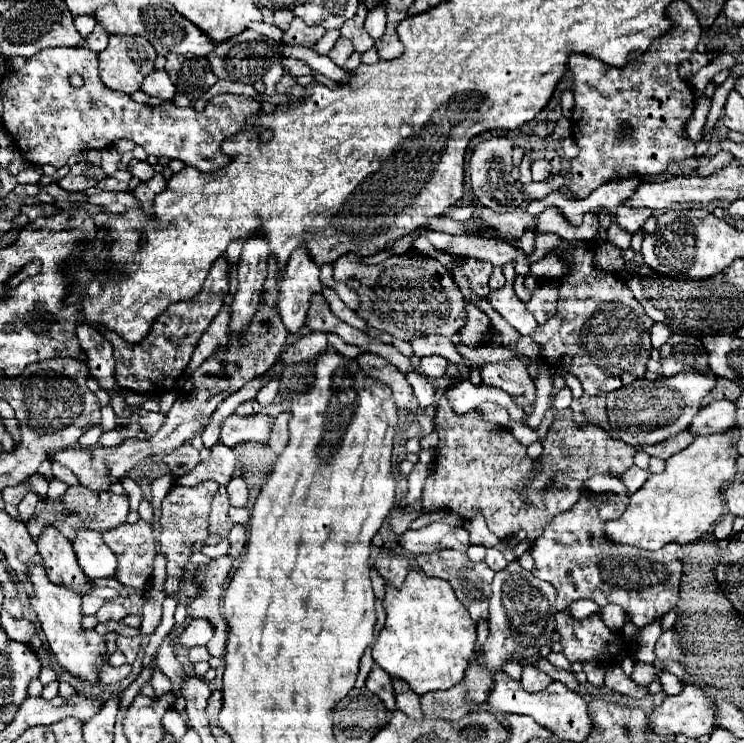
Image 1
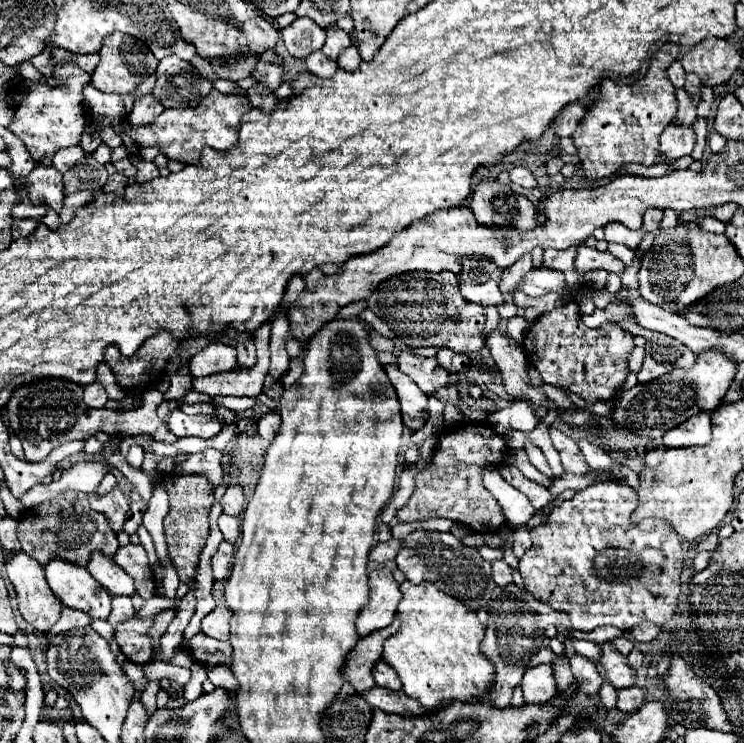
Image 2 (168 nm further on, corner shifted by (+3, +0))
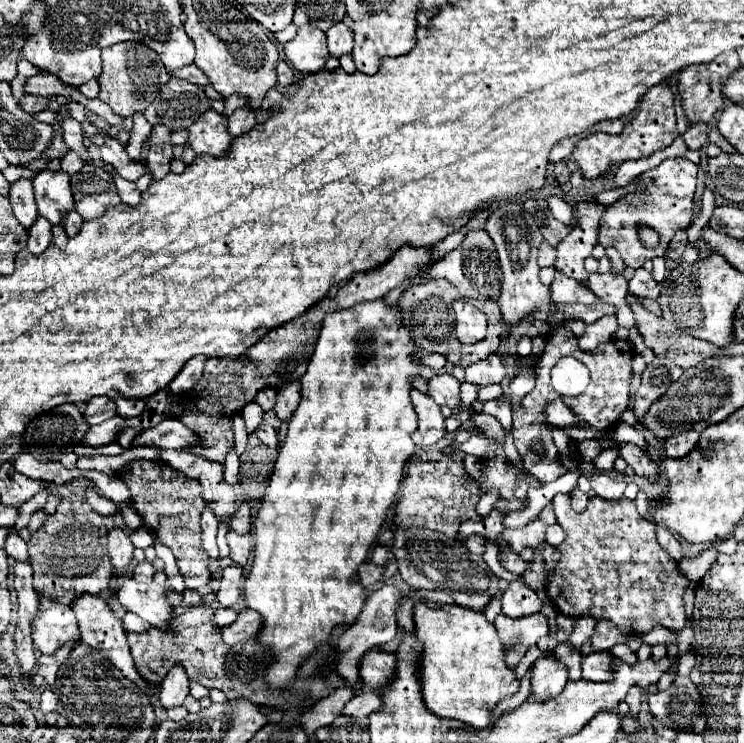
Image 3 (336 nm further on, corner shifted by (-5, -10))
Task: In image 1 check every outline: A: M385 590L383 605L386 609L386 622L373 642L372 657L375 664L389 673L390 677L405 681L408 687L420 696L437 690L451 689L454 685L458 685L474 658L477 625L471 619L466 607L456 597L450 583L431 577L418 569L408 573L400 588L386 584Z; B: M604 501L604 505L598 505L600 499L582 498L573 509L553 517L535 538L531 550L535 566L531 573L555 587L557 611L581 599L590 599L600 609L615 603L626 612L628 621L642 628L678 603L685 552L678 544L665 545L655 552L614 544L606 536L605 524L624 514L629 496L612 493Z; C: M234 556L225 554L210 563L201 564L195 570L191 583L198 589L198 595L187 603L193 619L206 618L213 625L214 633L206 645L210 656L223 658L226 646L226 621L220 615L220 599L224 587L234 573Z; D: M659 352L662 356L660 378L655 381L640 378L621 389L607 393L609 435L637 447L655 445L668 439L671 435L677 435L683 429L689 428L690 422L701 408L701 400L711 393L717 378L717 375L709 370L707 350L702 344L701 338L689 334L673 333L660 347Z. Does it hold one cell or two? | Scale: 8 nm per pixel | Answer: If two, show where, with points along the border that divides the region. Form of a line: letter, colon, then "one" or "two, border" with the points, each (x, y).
A: one
B: one
C: one
D: two, border (708, 370), (705, 372), (680, 371), (670, 376), (661, 377)

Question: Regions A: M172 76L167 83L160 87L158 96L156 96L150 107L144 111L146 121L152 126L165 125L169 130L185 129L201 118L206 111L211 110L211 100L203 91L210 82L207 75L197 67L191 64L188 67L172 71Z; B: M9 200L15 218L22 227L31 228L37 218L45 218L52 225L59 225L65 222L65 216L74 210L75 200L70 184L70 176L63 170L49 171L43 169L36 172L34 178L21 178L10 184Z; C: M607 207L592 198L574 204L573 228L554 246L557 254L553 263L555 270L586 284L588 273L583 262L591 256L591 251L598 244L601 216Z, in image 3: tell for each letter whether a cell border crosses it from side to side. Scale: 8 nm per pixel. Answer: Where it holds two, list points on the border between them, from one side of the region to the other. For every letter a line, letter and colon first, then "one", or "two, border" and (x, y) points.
A: two, border (172, 76), (195, 82), (202, 87)
B: two, border (32, 178), (34, 200), (40, 217)
C: one

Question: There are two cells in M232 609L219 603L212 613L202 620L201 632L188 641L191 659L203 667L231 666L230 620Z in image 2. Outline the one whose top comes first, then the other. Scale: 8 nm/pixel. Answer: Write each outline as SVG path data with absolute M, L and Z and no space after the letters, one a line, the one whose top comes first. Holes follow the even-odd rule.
M224 602L219 603L212 613L207 614L202 620L201 632L212 639L219 641L230 640L230 620L232 609Z
M203 632L197 633L188 641L187 649L191 659L203 667L210 668L216 665L231 666L232 646L230 640L219 641L212 639Z

